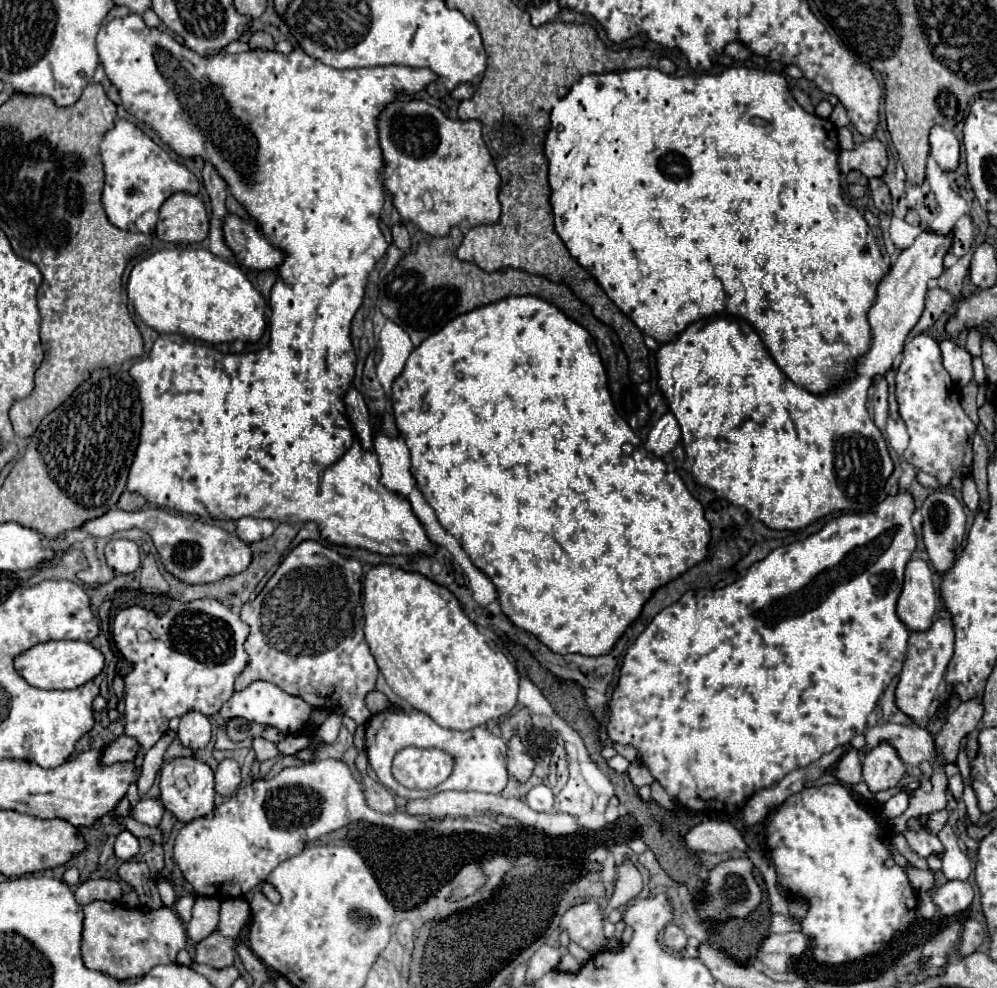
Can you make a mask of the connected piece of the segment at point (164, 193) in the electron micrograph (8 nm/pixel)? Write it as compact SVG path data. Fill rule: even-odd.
M118 118L114 128L108 130L100 144L106 184L102 192L102 206L108 220L120 230L136 230L152 234L158 222L158 210L174 192L198 194L198 178L170 154L146 136L134 122Z

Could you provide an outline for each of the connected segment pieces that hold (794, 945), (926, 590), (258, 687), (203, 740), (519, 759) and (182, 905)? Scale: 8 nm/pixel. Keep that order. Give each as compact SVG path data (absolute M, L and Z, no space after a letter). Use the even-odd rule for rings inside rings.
M802 932L770 934L762 944L764 952L784 952L790 956L800 956L804 948L806 948L806 936Z
M912 558L906 564L904 588L898 598L898 618L906 624L908 630L924 632L930 628L936 616L938 596L934 586L934 576L924 560Z
M254 682L250 686L246 686L244 690L240 692L234 692L234 696L220 708L220 716L224 720L230 720L230 718L246 718L246 720L254 720L254 722L260 722L260 724L266 724L266 726L274 726L278 728L280 732L302 732L304 726L306 726L306 720L308 720L308 714L310 714L312 706L306 704L302 698L298 696L290 696L286 692L282 692L278 686L270 684L270 682Z
M186 712L180 718L180 728L178 728L178 738L184 746L196 750L204 748L210 742L210 720L202 712Z
M514 734L508 740L506 768L508 768L508 776L514 778L520 784L524 784L532 776L532 772L536 768L536 760L530 756L528 748L522 744L522 740L520 740L518 734Z
M184 896L184 898L178 900L178 904L176 904L176 912L182 916L184 922L188 922L190 916L192 916L192 904L194 904L192 896Z

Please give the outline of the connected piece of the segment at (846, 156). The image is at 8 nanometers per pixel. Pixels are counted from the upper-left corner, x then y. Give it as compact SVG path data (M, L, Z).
M876 138L866 140L866 142L858 144L852 150L840 152L840 170L842 170L842 174L848 174L850 170L858 170L868 178L872 178L872 176L880 178L880 176L884 176L886 166L888 166L886 146Z

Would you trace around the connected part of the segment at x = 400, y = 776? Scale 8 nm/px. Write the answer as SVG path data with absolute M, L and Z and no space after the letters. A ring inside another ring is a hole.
M402 748L392 762L392 776L406 788L432 790L452 774L454 756L440 748Z

